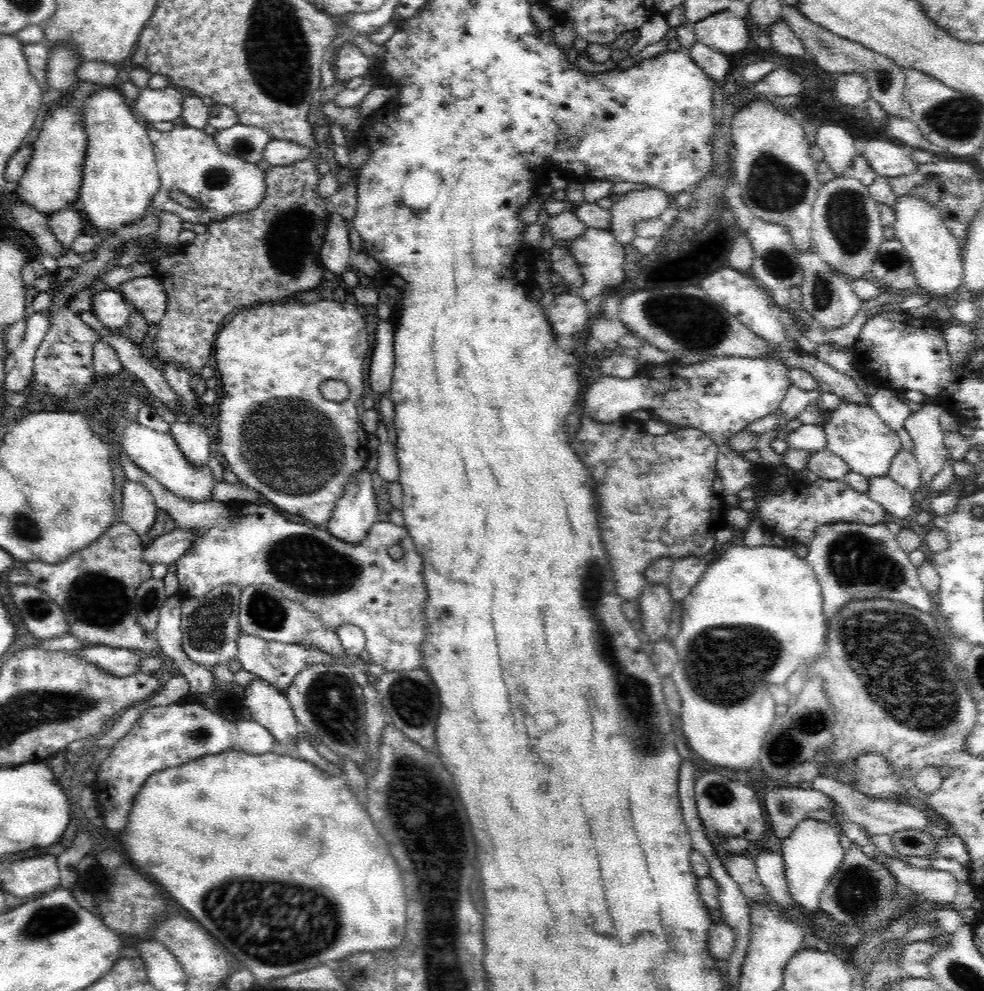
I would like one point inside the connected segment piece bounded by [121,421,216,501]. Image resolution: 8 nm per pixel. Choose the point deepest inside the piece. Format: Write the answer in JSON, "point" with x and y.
{"point":[158,454]}

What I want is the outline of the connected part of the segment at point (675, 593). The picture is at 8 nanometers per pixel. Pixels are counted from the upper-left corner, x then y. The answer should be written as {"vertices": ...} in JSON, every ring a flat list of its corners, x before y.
{"vertices":[[688,556,673,562,668,586,675,601,682,601,691,594,692,588,700,582,708,562,703,557]]}

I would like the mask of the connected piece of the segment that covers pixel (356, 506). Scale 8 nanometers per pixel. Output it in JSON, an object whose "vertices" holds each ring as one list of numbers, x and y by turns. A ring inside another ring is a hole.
{"vertices":[[364,467,344,485,344,490,336,501,334,512,326,529,328,529,328,533,332,533,338,539,348,543,361,543,366,538,370,527,378,521,378,514,378,502,374,495,372,475]]}

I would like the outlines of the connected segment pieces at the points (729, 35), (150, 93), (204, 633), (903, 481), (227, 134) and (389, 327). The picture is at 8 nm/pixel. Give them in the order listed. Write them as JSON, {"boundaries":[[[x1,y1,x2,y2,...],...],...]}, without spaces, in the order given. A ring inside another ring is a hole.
{"boundaries":[[[730,9,716,12,695,22,695,40,725,55,742,52,750,40,746,21,747,18,739,18]],[[161,86,158,89,146,87,134,100,134,112,150,123,172,122,180,118,184,110,184,98,174,86]],[[227,585,216,588,208,593,206,597,200,598,200,606,196,610,182,608,182,633,183,650,186,651,188,659,205,667,216,666,216,664,229,665,238,656,238,640,244,634,238,623,240,613,241,590,234,585]],[[902,449,890,464,889,477,911,493,918,495,921,470,913,451]],[[240,123,217,130,213,138,224,154,242,158,251,164,258,164,263,159,264,149,272,140,268,132]],[[394,320,378,322,370,354,369,385,374,392,384,394,392,387,394,367]]]}

